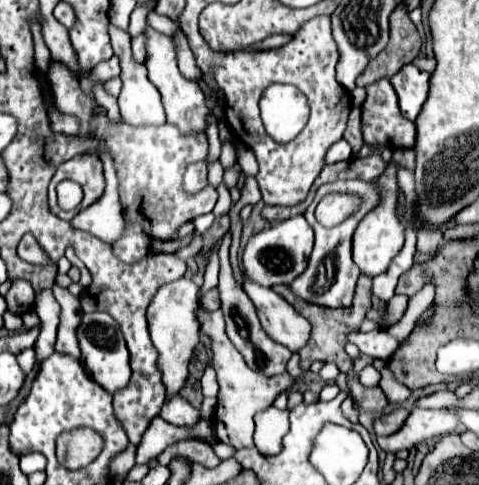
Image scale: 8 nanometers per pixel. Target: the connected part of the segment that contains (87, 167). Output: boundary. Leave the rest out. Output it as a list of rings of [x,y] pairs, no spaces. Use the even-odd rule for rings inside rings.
[[[83,154],[83,156],[71,158],[69,162],[63,162],[63,164],[57,168],[57,172],[55,172],[55,176],[53,176],[51,184],[49,184],[49,208],[51,208],[51,212],[53,212],[55,216],[59,216],[59,218],[63,218],[63,220],[71,220],[73,216],[79,214],[79,210],[91,206],[95,200],[101,198],[103,186],[105,186],[103,170],[101,170],[101,160],[99,160],[97,156]],[[67,178],[79,182],[81,188],[83,188],[83,192],[85,192],[81,204],[79,204],[75,210],[69,210],[69,212],[59,208],[59,204],[57,204],[57,192],[55,192],[57,184],[59,184],[61,180],[67,180]]]

